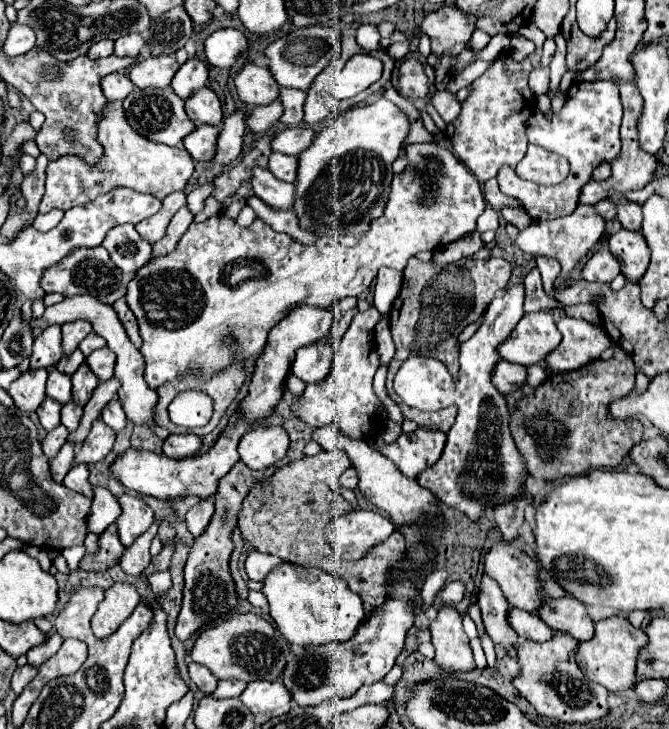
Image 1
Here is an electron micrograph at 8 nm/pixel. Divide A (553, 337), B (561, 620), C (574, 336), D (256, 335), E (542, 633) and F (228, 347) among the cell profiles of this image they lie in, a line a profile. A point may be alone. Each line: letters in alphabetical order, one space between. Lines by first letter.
A
B
C
D F
E

